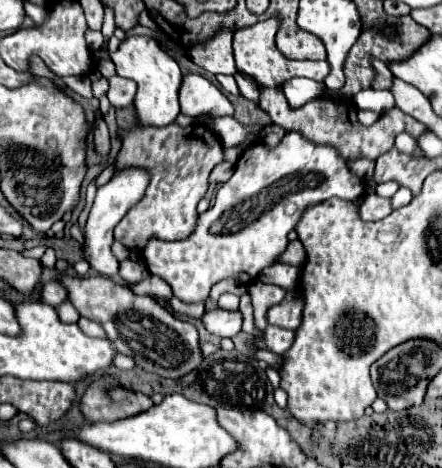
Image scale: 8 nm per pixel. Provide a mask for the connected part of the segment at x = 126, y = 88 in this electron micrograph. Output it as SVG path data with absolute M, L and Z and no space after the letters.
M111 77L109 79L109 103L115 107L115 109L121 109L121 107L127 107L133 103L133 93L135 93L135 85L133 81L122 77Z

